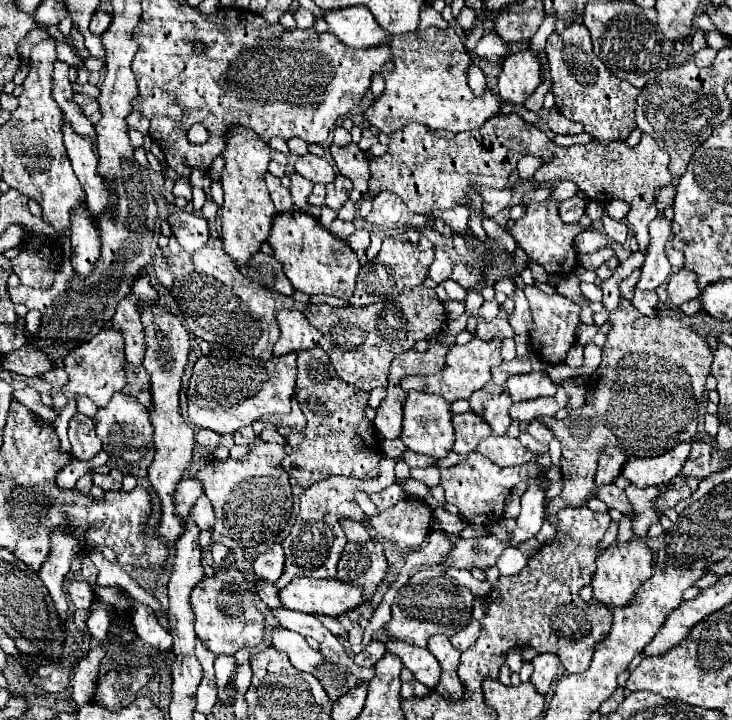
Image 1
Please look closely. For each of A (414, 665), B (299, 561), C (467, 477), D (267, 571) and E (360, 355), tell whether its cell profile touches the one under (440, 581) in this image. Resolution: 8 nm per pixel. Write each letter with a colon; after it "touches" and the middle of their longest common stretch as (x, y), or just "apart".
A: touches (409, 643)
B: apart
C: apart
D: apart
E: apart

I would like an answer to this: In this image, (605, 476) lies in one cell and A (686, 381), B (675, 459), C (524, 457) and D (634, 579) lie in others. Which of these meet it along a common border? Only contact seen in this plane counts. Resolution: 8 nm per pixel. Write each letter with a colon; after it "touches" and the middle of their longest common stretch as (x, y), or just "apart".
A: touches (599, 456)
B: touches (622, 465)
C: apart
D: apart

